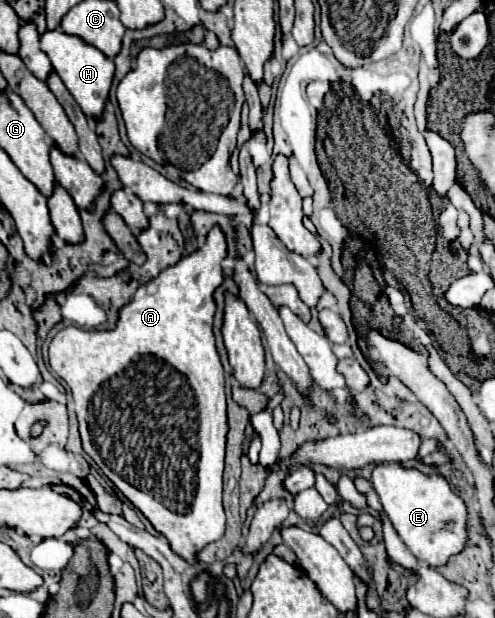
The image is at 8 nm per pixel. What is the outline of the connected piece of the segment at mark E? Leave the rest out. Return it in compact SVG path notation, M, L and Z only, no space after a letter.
M381 463L373 469L371 483L381 499L383 511L417 561L429 563L429 567L439 567L449 555L463 549L467 537L467 509L465 503L449 489L449 483L443 477L427 477L417 469L405 469L399 463Z

